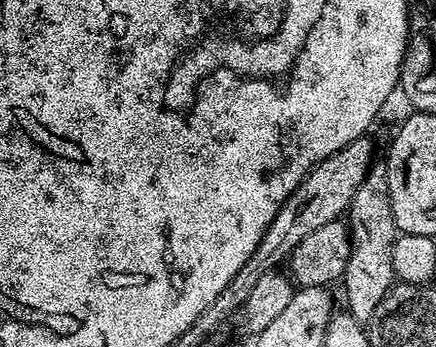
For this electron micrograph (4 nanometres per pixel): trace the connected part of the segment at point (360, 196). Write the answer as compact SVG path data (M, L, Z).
M374 165L366 173L362 185L358 185L350 201L346 222L348 233L352 237L350 259L346 261L342 280L344 295L348 298L346 311L364 325L374 313L374 309L378 309L382 297L386 297L386 293L397 282L394 269L394 245L398 232L394 221L394 209L390 209L387 166Z

